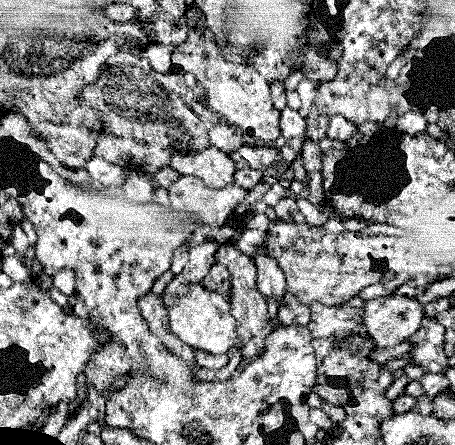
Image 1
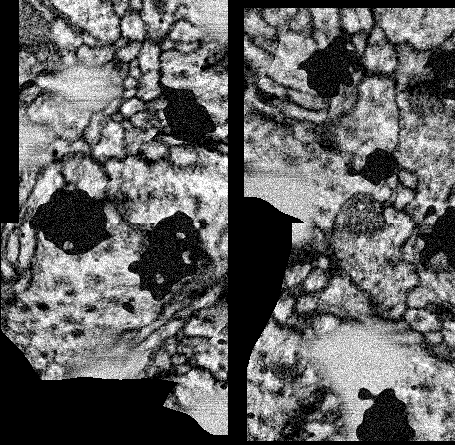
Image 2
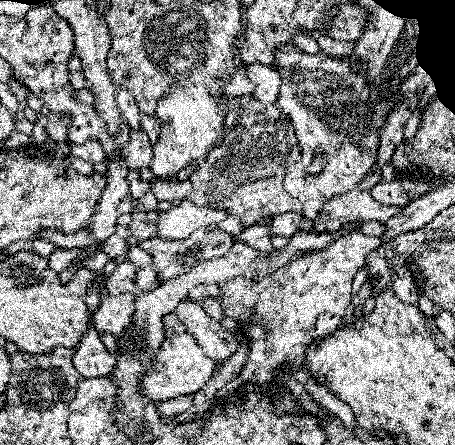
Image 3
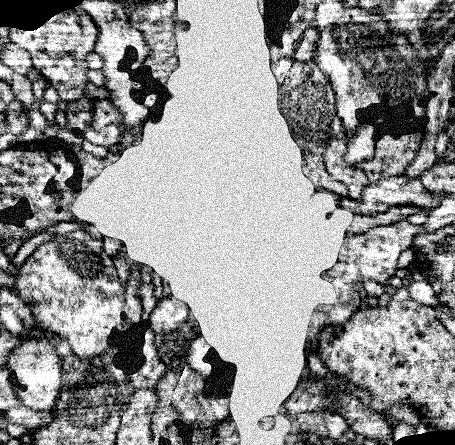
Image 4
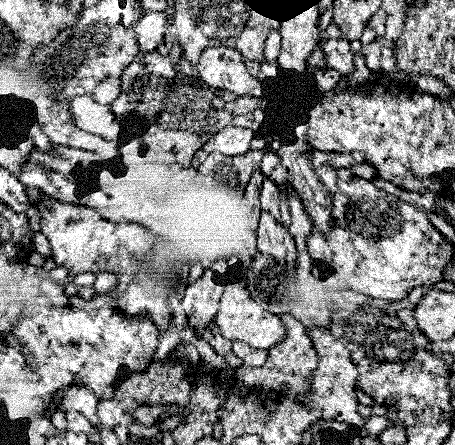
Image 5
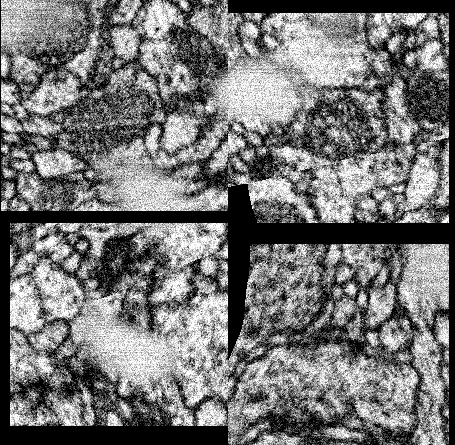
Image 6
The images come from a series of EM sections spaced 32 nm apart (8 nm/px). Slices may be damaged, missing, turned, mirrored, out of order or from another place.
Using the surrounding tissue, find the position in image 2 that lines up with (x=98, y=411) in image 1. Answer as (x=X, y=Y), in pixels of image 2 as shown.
(x=179, y=325)

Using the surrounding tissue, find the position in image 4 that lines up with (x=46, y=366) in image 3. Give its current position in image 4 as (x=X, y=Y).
(x=100, y=374)

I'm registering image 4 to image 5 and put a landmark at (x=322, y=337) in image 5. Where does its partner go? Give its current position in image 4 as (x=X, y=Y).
(x=143, y=404)

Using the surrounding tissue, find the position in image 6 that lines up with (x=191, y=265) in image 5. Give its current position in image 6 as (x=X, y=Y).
(x=81, y=260)

